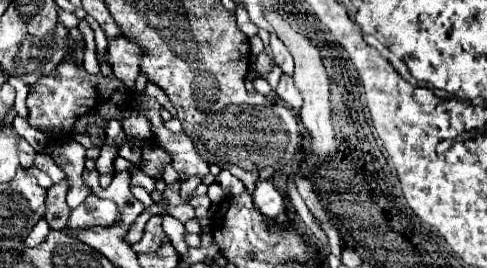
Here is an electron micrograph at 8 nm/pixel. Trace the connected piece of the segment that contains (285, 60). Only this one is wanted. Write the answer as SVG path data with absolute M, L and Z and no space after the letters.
M276 34L270 36L270 52L272 52L272 58L274 62L282 68L284 74L292 74L294 72L294 62L292 62L292 56L288 52L288 48L278 40Z

